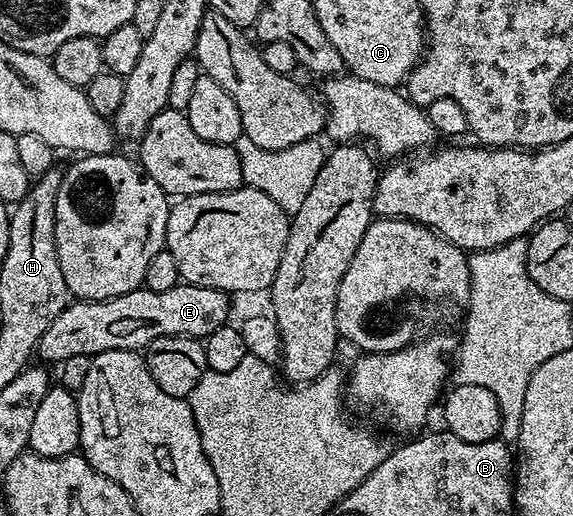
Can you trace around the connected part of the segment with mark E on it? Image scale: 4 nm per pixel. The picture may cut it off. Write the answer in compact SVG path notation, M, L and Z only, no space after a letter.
M181 284L170 288L166 292L150 292L143 288L134 292L126 292L117 298L102 300L101 302L69 301L58 316L46 328L46 332L40 338L38 354L45 358L45 363L59 364L70 356L86 354L95 356L111 350L135 350L143 351L156 338L162 336L182 336L183 338L205 339L210 332L214 332L219 326L225 325L228 318L229 295L222 290L215 290L209 286L194 286Z

